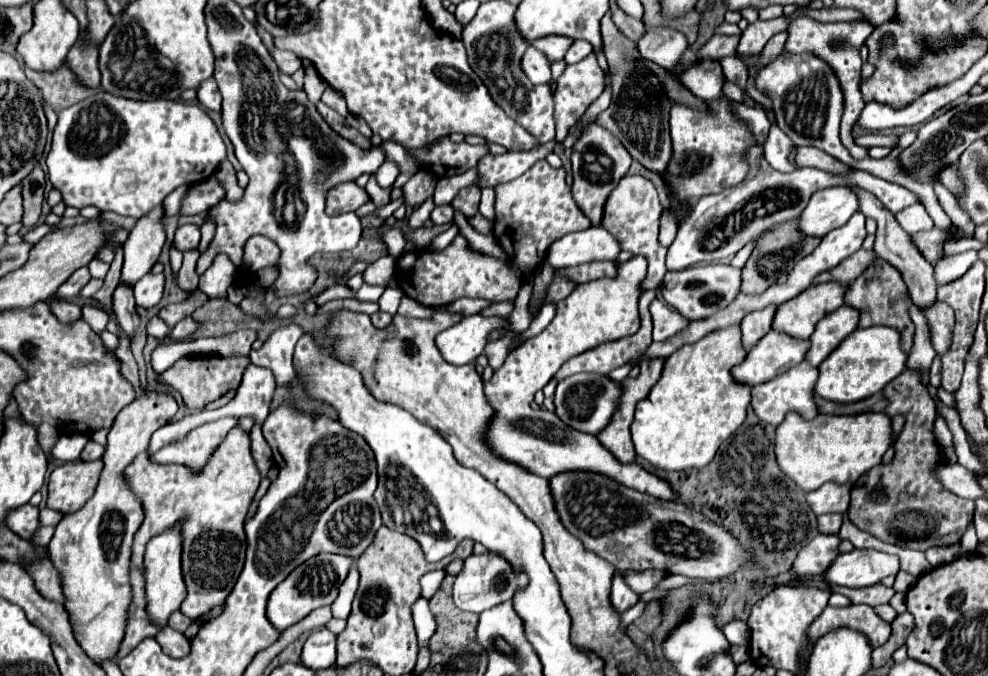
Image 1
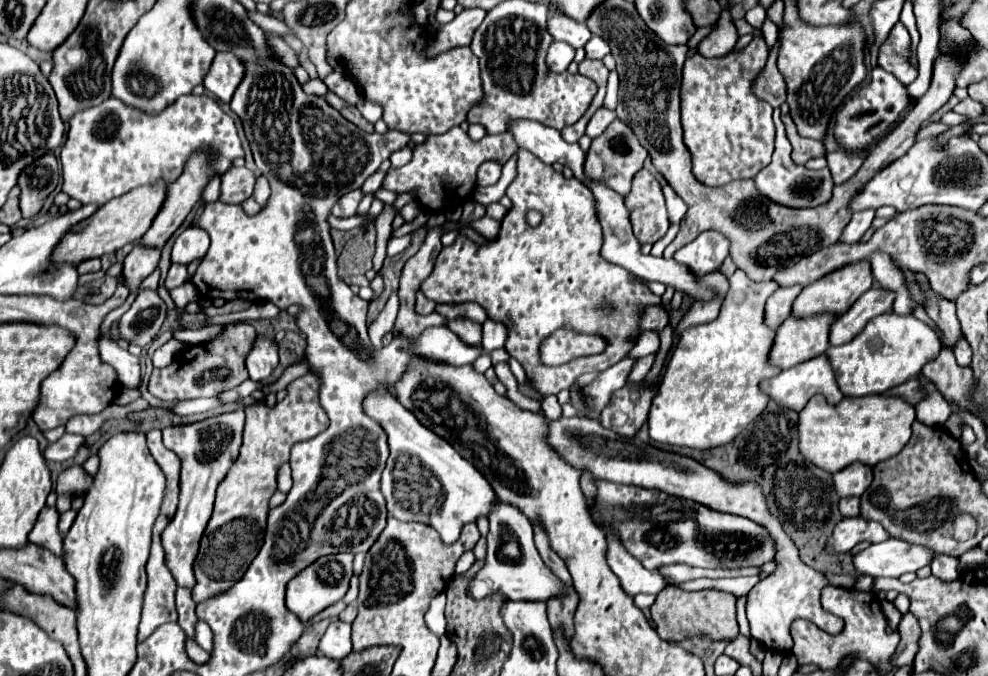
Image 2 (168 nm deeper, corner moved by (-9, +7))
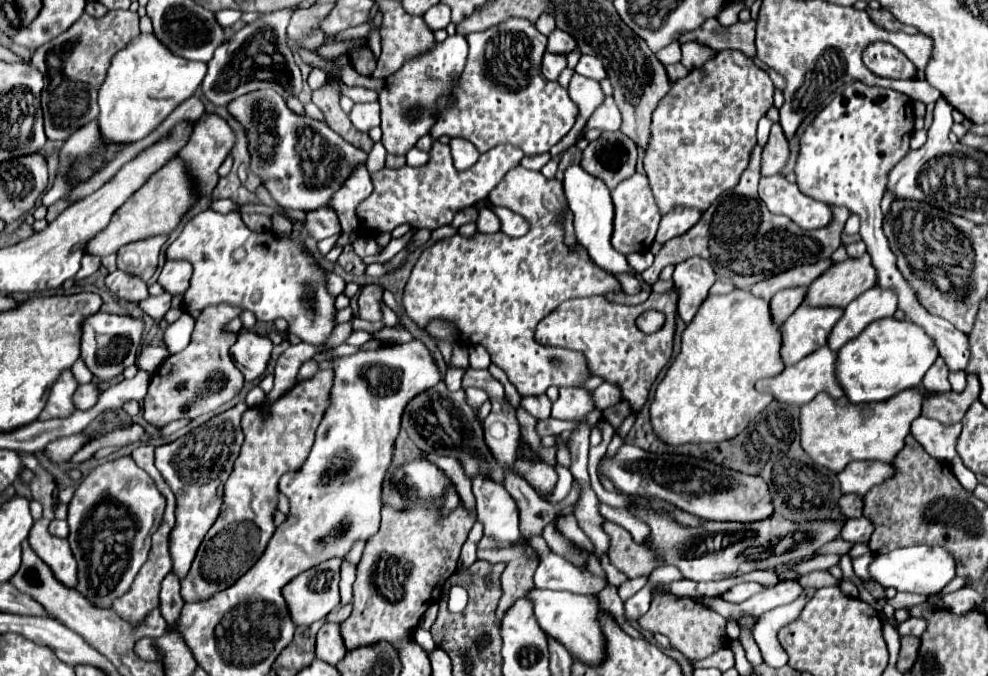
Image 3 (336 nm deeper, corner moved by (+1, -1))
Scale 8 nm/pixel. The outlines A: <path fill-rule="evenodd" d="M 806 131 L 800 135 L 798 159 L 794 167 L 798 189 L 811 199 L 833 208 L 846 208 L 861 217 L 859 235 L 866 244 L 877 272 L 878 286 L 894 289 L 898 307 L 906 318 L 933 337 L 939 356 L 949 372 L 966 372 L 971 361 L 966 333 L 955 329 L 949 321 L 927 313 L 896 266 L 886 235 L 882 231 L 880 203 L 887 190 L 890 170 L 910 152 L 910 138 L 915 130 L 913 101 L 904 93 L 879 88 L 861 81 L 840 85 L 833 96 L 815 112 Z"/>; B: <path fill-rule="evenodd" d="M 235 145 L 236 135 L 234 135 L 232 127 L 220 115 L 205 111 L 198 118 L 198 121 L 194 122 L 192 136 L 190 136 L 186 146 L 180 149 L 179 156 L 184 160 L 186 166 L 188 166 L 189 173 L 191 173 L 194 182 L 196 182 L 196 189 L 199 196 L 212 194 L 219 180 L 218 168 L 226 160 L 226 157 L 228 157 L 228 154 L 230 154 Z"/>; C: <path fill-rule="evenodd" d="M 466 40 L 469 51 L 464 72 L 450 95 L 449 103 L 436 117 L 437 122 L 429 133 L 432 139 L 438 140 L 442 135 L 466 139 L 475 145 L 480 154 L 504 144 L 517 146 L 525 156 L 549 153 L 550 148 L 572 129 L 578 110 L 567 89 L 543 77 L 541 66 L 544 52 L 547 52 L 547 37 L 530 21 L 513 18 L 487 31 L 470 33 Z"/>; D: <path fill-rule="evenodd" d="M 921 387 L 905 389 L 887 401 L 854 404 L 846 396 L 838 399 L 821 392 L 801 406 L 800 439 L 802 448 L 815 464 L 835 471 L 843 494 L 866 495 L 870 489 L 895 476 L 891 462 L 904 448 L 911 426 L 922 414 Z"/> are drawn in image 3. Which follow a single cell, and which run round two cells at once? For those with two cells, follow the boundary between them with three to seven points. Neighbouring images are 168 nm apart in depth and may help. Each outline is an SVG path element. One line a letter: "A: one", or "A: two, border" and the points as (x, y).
A: one
B: one
C: one
D: two, border (890, 462), (877, 459), (853, 460), (837, 473)

